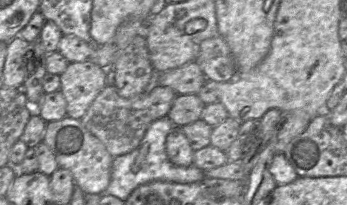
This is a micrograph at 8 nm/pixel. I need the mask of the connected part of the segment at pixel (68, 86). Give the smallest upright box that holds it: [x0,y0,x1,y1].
[60,61,107,120]

